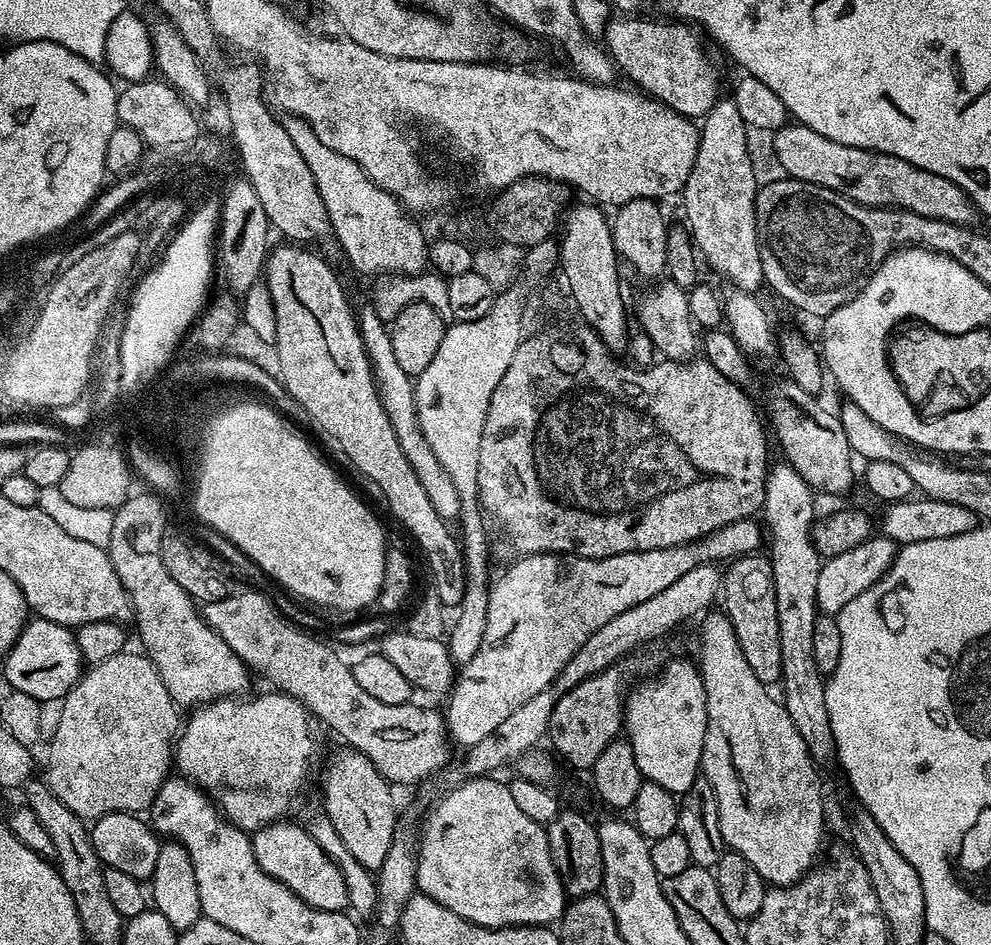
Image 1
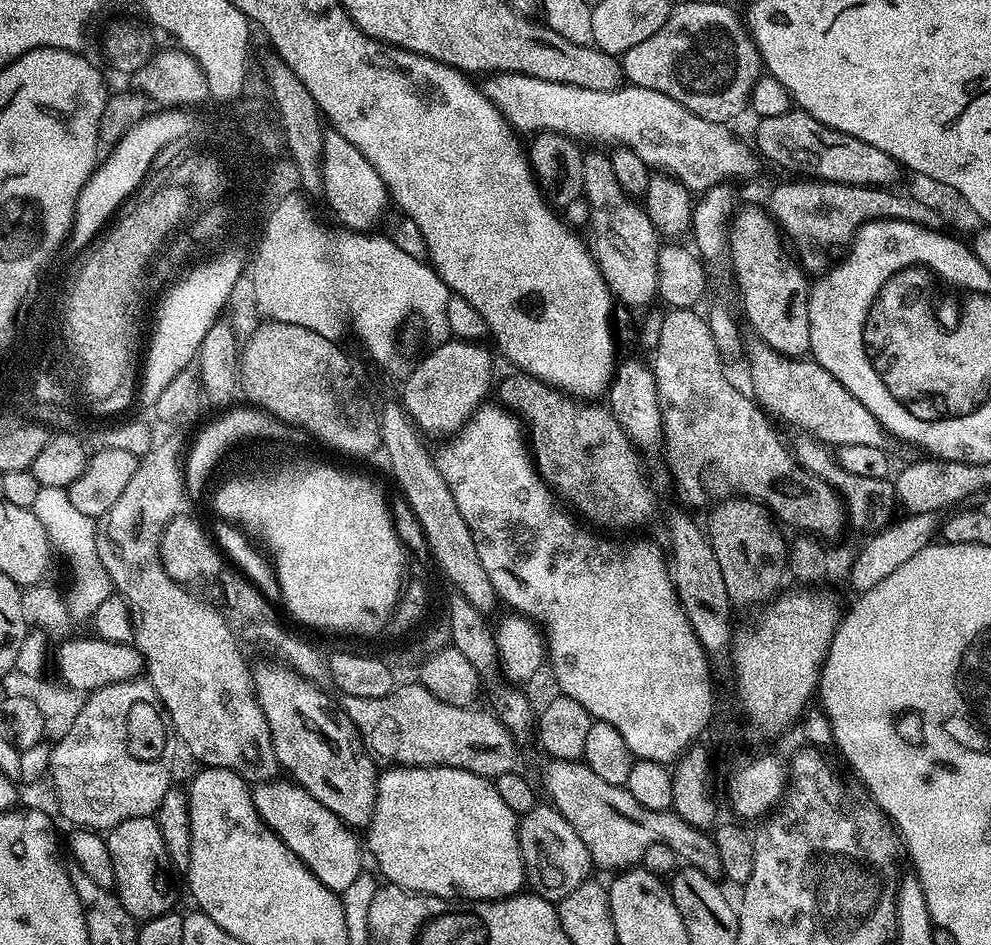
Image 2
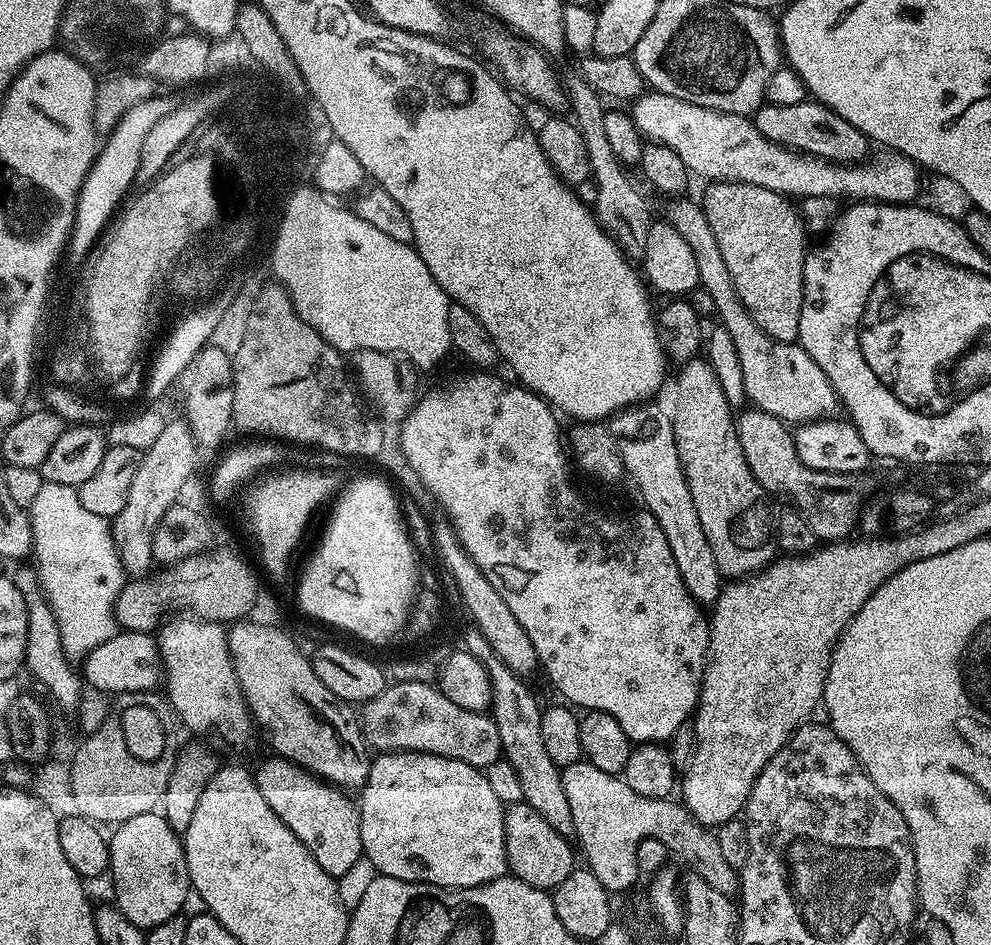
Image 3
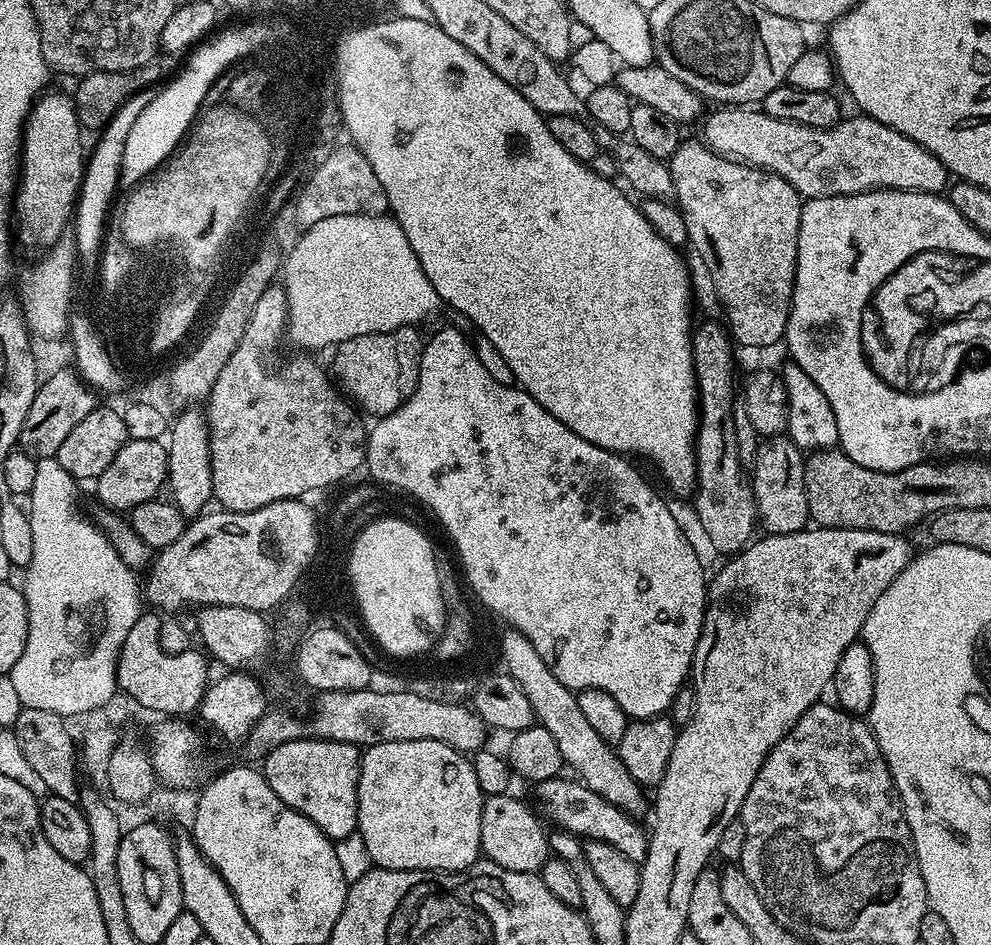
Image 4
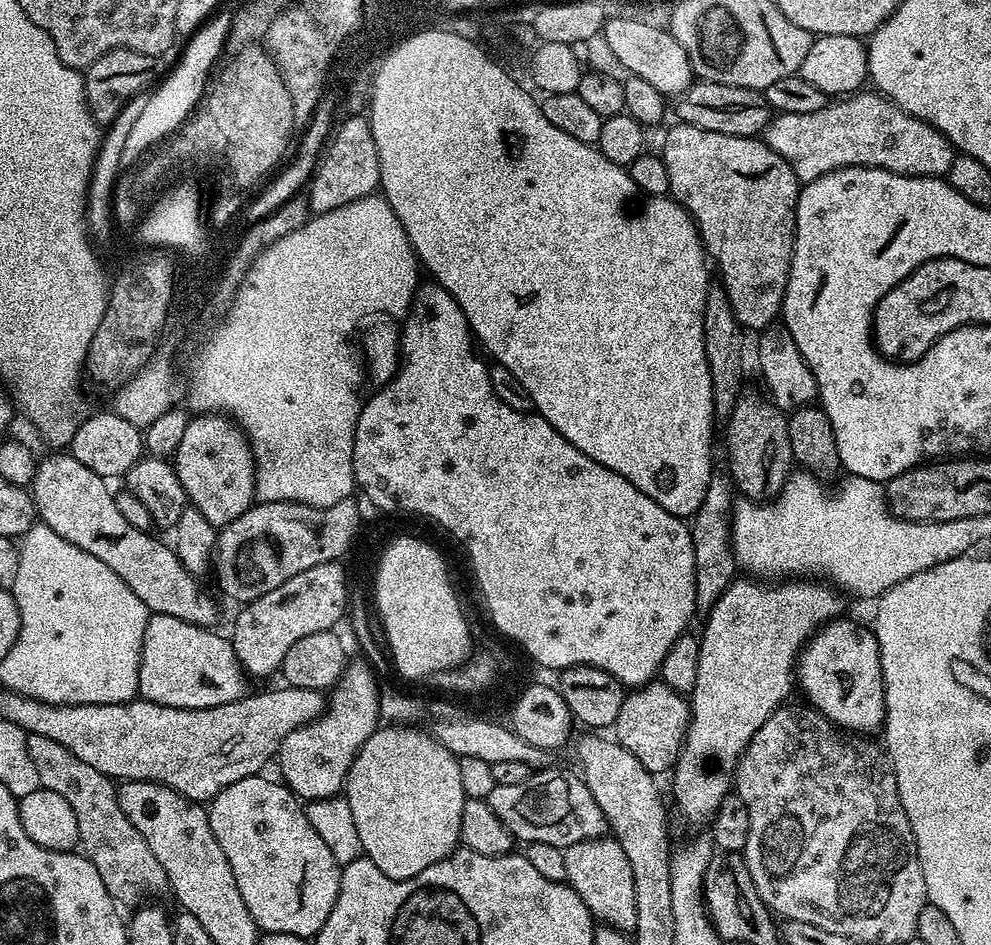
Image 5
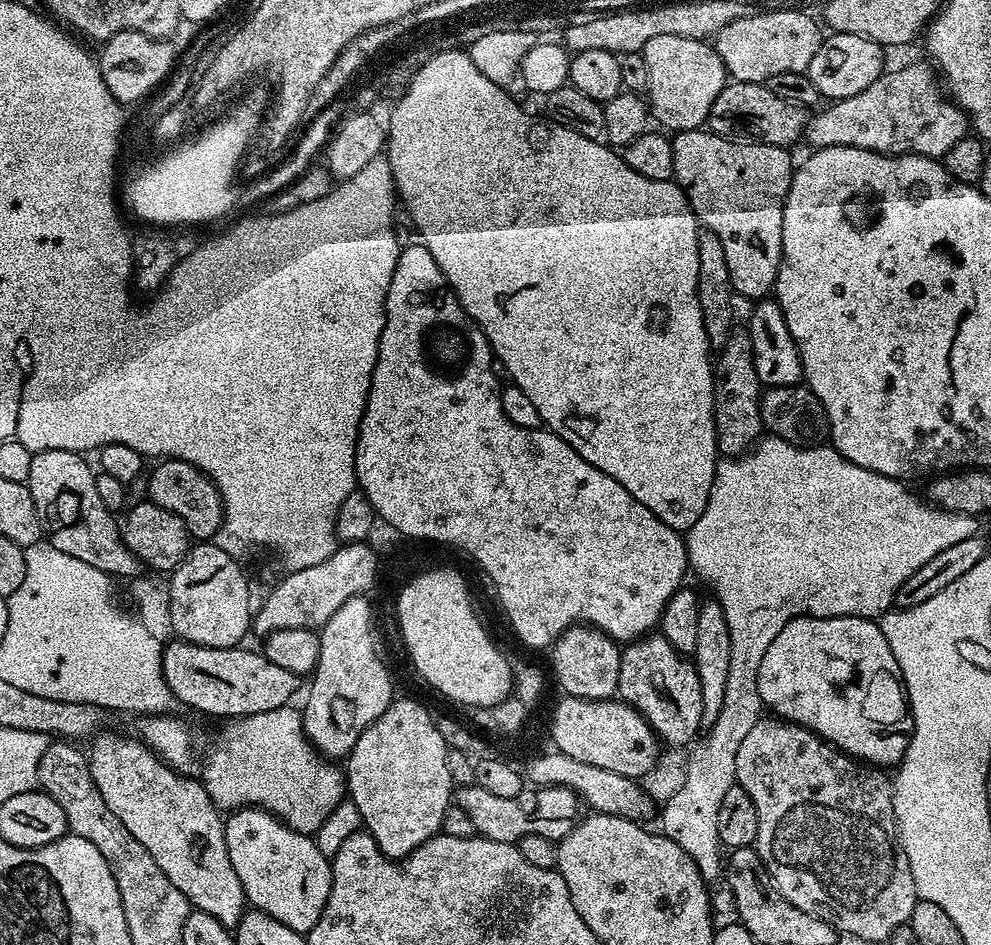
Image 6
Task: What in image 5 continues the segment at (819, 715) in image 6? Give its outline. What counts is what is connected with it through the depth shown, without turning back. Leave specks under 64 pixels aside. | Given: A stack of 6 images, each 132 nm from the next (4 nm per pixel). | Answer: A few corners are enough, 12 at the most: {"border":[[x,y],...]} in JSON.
{"border":[[829,621],[795,679],[838,727],[885,727],[875,632]]}

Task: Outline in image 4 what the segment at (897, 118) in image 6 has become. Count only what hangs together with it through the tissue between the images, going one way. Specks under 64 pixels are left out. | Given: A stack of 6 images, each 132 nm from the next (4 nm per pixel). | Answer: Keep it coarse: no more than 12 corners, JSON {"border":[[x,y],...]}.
{"border":[[722,106],[719,156],[802,198],[943,193],[948,167],[863,114],[832,128]]}

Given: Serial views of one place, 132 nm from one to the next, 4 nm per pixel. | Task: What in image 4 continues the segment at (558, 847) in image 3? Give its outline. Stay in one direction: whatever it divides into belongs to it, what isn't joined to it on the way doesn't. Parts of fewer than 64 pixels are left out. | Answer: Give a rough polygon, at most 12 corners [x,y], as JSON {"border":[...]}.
{"border":[[512,794],[482,806],[483,859],[539,873],[550,859],[541,817]]}

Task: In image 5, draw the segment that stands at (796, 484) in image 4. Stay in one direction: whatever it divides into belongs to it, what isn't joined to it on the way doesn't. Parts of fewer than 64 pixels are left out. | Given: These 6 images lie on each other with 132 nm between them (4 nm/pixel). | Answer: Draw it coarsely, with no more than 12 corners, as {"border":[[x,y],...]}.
{"border":[[741,391],[728,466],[741,497],[767,502],[794,471],[788,416]]}

